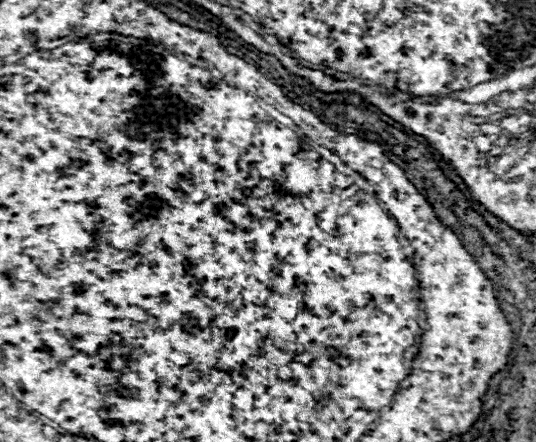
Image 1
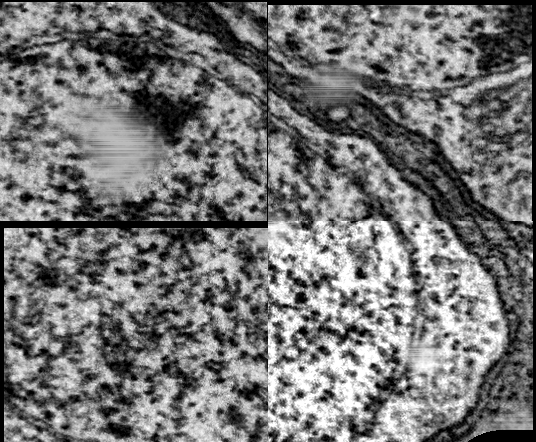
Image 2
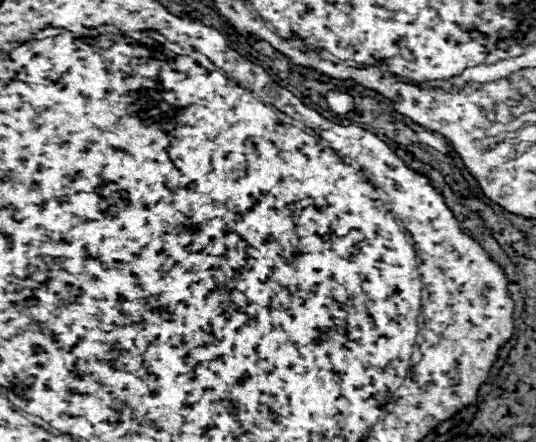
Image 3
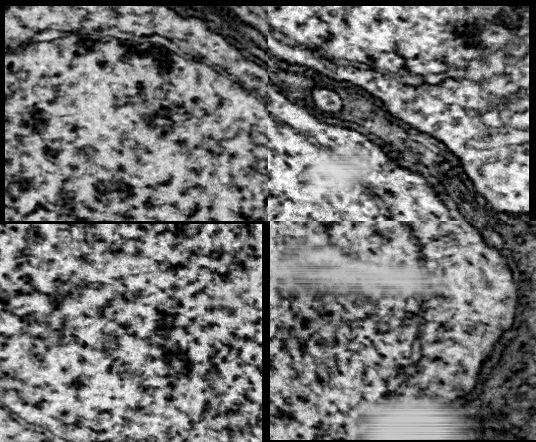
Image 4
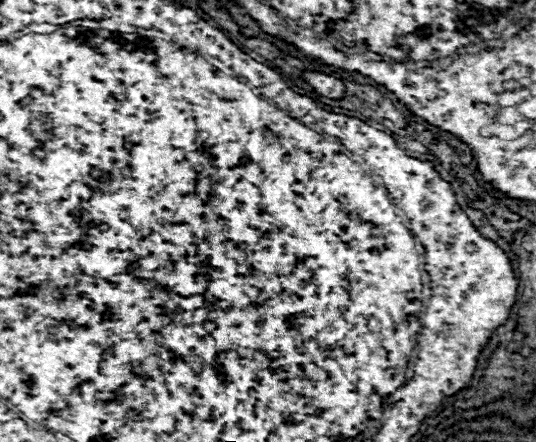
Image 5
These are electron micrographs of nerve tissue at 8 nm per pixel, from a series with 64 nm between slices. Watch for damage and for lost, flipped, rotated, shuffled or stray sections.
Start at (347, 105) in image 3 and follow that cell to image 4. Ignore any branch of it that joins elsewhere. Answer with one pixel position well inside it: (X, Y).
(330, 102)

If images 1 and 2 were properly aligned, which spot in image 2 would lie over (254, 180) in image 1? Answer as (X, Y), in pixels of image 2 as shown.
(252, 182)

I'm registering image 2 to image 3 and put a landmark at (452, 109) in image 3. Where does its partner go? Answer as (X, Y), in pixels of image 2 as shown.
(447, 114)

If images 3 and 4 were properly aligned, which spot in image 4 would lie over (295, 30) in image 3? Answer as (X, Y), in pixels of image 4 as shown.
(288, 36)

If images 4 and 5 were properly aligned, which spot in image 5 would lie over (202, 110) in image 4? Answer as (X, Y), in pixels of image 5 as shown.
(197, 104)

